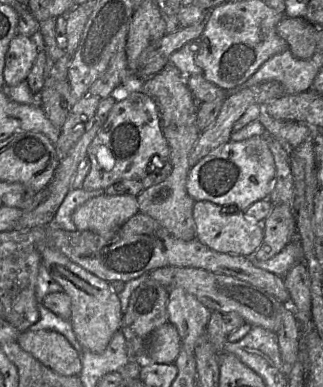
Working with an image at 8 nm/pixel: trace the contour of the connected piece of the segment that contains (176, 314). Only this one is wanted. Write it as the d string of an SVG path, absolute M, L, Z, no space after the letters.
M175 287L169 289L167 312L168 322L177 328L181 348L194 352L197 340L205 334L211 310L194 295Z

